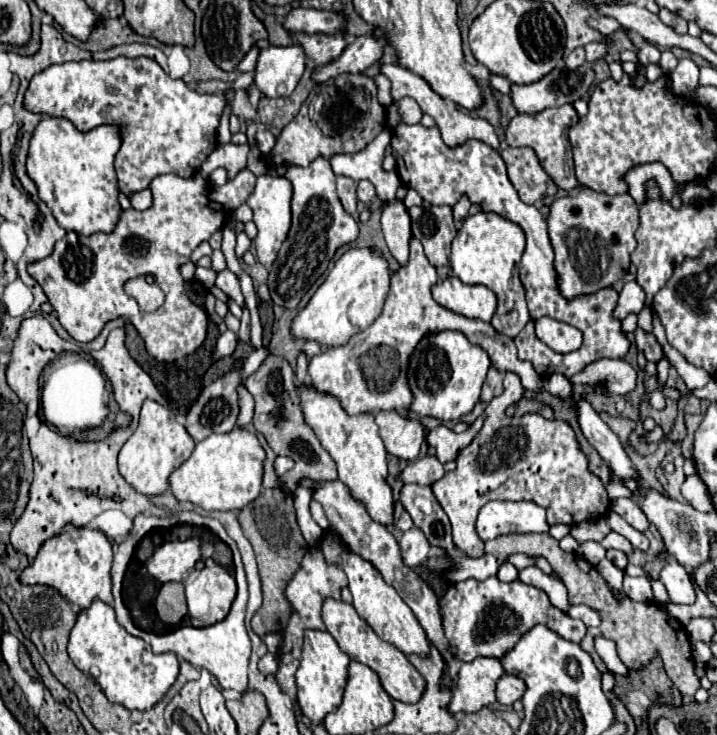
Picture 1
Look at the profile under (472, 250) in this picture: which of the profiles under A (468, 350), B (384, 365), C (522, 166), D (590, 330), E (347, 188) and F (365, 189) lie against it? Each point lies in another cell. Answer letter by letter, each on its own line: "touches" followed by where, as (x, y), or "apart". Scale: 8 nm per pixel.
A: apart
B: touches (499, 332)
C: apart
D: touches (518, 264)
E: apart
F: apart

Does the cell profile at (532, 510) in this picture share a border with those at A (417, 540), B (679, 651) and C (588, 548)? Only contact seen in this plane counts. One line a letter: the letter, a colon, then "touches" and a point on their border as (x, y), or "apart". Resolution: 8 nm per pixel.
A: apart
B: touches (516, 533)
C: apart

